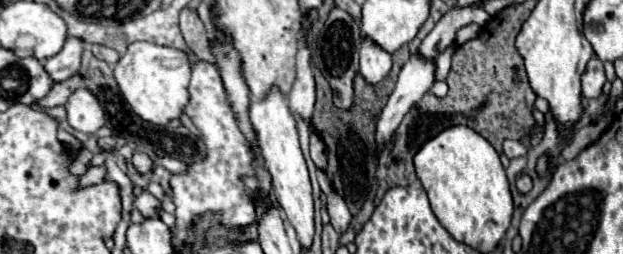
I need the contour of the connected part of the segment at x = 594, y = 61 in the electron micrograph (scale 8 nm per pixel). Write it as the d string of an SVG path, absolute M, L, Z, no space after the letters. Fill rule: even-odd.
M592 57L588 61L588 67L582 75L582 95L584 97L598 97L602 93L602 85L606 83L604 65L598 57Z

